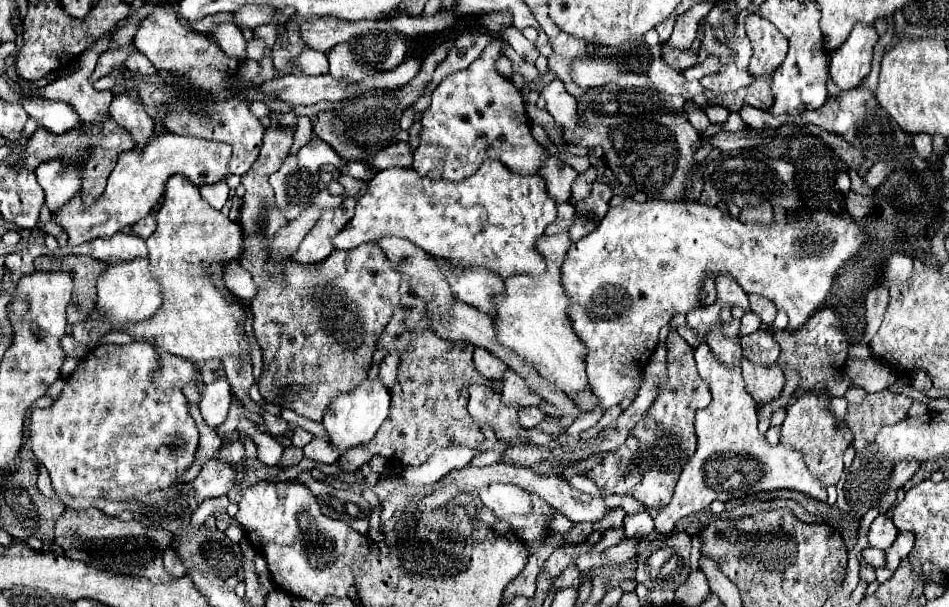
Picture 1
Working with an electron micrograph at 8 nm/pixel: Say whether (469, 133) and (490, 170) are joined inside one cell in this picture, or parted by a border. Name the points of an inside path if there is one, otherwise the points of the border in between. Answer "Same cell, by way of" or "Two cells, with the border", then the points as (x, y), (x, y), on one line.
Two cells, with the border (433, 179), (462, 181), (474, 175), (483, 164), (483, 161), (487, 159), (501, 161), (513, 173), (521, 175), (538, 174)

